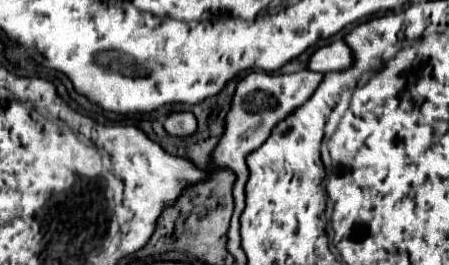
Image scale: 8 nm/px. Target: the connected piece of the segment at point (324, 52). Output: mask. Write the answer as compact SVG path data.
M335 40L323 48L317 48L309 62L307 62L307 68L313 70L313 72L335 72L335 70L345 70L353 64L353 56L351 56L351 50L345 46L345 42L341 40Z

